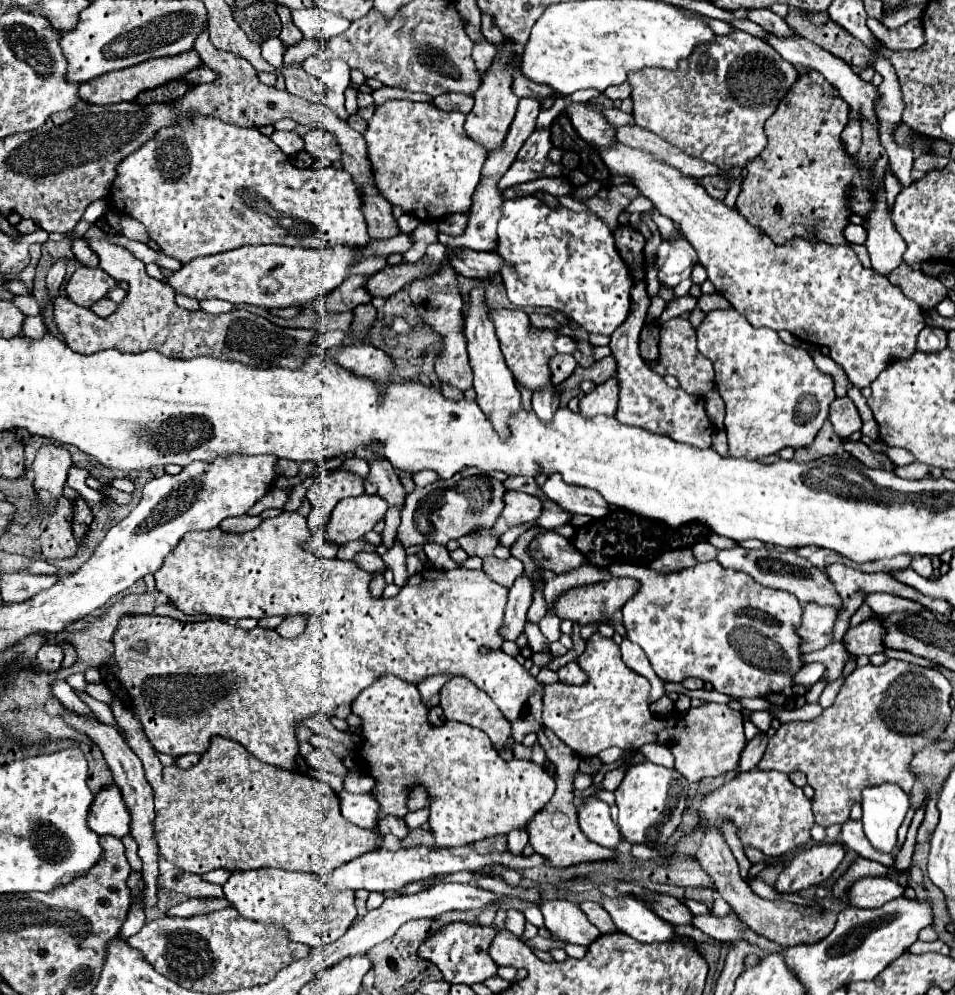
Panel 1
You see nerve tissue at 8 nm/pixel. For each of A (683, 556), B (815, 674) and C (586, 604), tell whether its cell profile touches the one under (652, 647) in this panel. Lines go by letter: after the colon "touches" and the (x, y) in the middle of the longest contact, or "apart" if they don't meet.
A: touches (670, 572)
B: touches (797, 672)
C: touches (635, 594)

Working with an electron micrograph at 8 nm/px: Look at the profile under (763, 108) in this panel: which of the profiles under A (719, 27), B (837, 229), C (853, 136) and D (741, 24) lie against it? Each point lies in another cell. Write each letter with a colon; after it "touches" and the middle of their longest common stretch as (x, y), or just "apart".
A: touches (727, 34)
B: touches (769, 118)
C: apart
D: touches (751, 34)

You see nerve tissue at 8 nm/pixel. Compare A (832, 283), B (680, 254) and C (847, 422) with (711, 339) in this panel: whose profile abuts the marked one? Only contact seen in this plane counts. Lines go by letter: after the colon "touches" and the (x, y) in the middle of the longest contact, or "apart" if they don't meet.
A: touches (750, 322)
B: apart
C: touches (829, 408)

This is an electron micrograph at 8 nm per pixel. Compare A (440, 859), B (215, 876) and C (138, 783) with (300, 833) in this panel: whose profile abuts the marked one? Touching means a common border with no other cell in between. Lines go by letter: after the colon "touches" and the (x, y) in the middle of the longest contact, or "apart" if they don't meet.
A: touches (352, 859)
B: touches (217, 868)
C: touches (151, 789)

